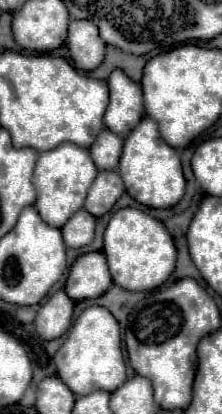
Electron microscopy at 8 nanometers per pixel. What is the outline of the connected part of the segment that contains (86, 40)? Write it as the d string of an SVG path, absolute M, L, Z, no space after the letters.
M71 20L67 36L69 54L79 70L95 70L105 56L105 42L99 36L99 28L91 20Z

